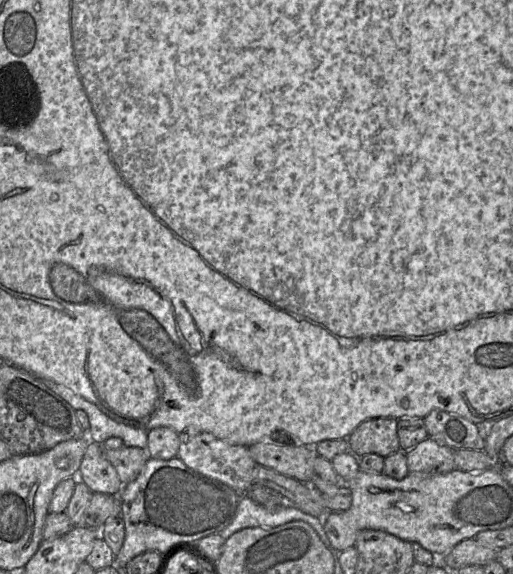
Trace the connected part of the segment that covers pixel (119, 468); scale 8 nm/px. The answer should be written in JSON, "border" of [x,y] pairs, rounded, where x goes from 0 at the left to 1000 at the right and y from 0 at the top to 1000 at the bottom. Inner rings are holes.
{"border":[[[201,777],[199,787],[207,801],[224,815],[240,845],[259,838],[294,798],[287,780],[240,777],[234,782],[212,782]]]}

